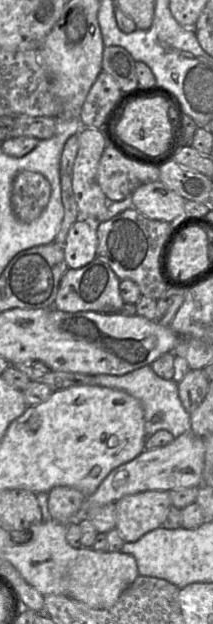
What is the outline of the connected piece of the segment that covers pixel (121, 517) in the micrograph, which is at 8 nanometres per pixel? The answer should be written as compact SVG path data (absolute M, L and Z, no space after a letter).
M144 491L115 502L116 529L125 542L135 542L162 526L172 502L167 491Z

